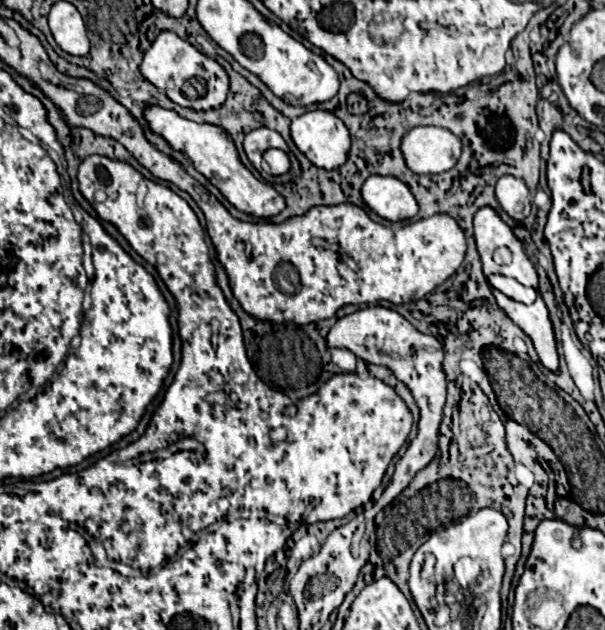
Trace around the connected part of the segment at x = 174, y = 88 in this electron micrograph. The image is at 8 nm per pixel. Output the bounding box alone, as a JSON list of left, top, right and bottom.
[140,33,228,111]

